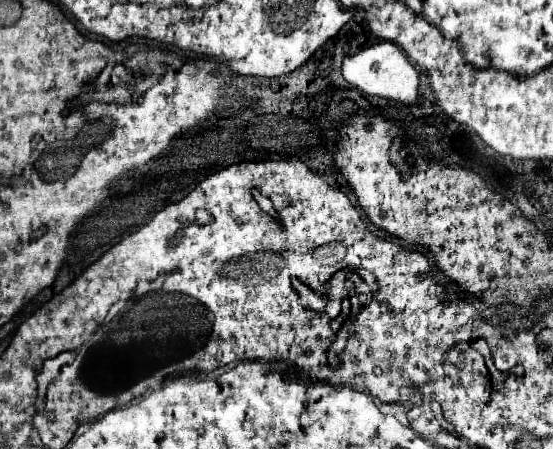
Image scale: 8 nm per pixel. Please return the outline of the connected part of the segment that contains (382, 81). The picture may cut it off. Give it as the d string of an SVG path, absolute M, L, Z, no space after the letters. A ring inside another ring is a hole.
M380 42L354 56L346 56L342 64L342 74L348 82L364 82L362 88L366 94L378 94L382 98L402 104L408 104L410 100L410 80L412 80L412 102L416 102L418 98L418 70L414 68L414 64L410 64L406 54L396 44L390 42Z

